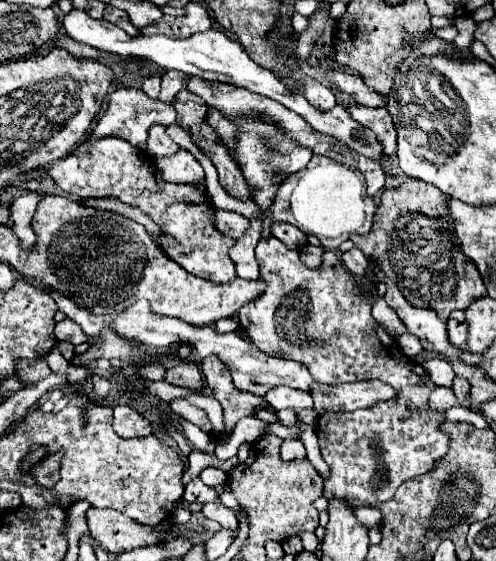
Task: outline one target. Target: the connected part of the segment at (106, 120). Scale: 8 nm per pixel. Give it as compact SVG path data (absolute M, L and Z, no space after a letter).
M119 88L119 90L115 90L109 96L109 106L107 106L105 114L101 116L99 124L93 128L89 140L105 138L105 136L119 136L119 138L131 142L135 148L145 150L147 132L155 124L161 124L161 126L175 124L175 108L171 104L161 102L159 98L157 100L149 98L143 90L137 90L137 88Z

